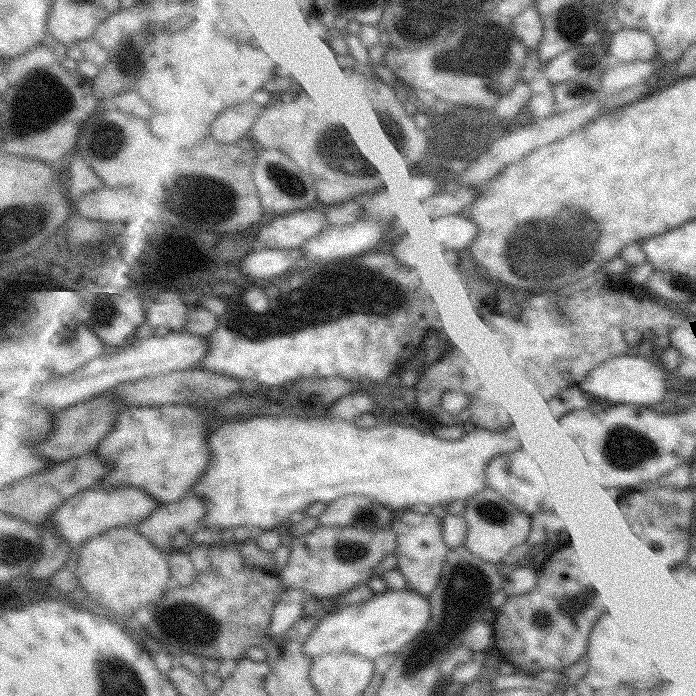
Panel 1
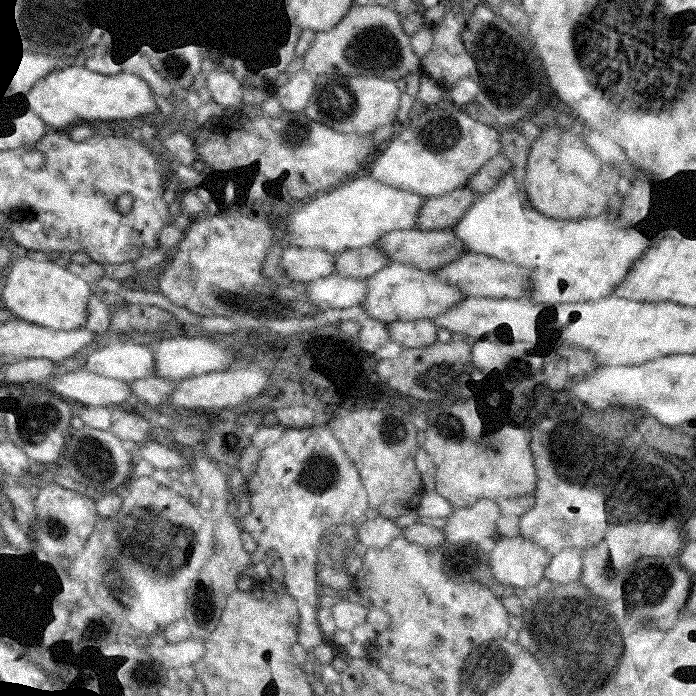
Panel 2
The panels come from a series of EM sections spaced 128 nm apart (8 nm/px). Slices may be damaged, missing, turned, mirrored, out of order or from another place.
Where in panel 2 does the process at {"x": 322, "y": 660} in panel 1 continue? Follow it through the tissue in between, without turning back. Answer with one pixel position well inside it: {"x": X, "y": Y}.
{"x": 322, "y": 0}

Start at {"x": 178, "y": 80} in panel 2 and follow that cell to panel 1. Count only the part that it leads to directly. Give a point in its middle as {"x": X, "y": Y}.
{"x": 495, "y": 528}

